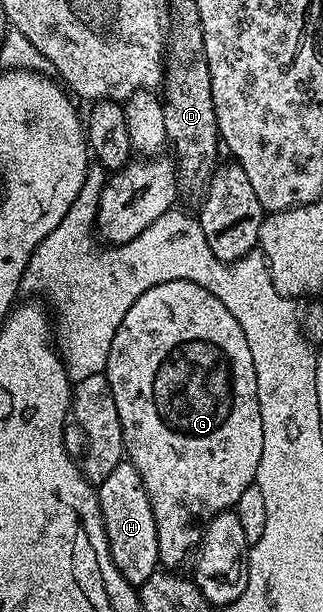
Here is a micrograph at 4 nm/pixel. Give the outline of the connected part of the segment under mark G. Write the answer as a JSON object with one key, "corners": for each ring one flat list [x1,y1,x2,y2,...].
{"corners":[[174,280,158,284,150,288,150,292,142,292,142,296,138,296,138,300,130,304,130,312,126,312,122,324,118,324,118,332,114,332,114,340,110,340,110,356,106,360,103,374,108,377,110,392,114,392,114,404,118,407,118,420,122,424,127,461,138,468,138,476,142,476,142,484,154,512,160,561,165,567,180,568,176,566,193,557,211,518,218,516,223,510,233,509,238,496,242,496,242,492,246,492,246,488,253,486,256,481,258,460,262,460,262,412,258,408,258,380,254,372,254,356,250,356,250,344,246,344,246,335,242,333,242,328,238,328,238,320,234,320,234,316,226,312,226,304,222,304,218,296,206,292,206,288,190,280]]}

